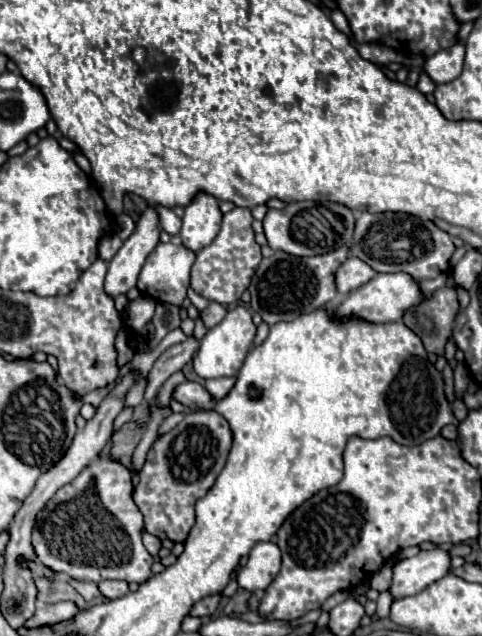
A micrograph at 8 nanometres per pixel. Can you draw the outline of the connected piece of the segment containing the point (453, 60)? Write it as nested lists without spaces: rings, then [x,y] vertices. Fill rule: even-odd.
[[[464,44],[452,46],[450,50],[440,50],[438,54],[430,56],[422,70],[432,78],[434,84],[448,84],[462,72],[464,64]]]

